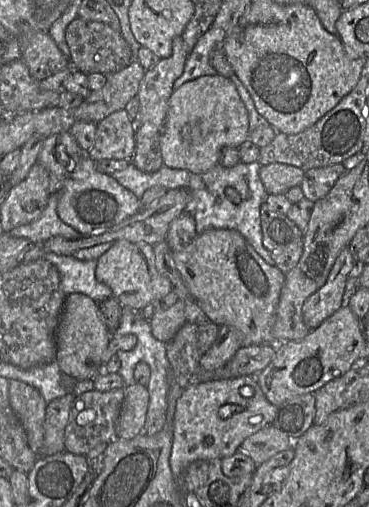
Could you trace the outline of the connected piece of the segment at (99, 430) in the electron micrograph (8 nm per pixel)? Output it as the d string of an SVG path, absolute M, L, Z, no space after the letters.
M95 389L76 396L70 409L69 420L65 429L65 451L86 455L90 450L101 443L109 444L115 438L116 422L119 418L123 389L100 392Z

